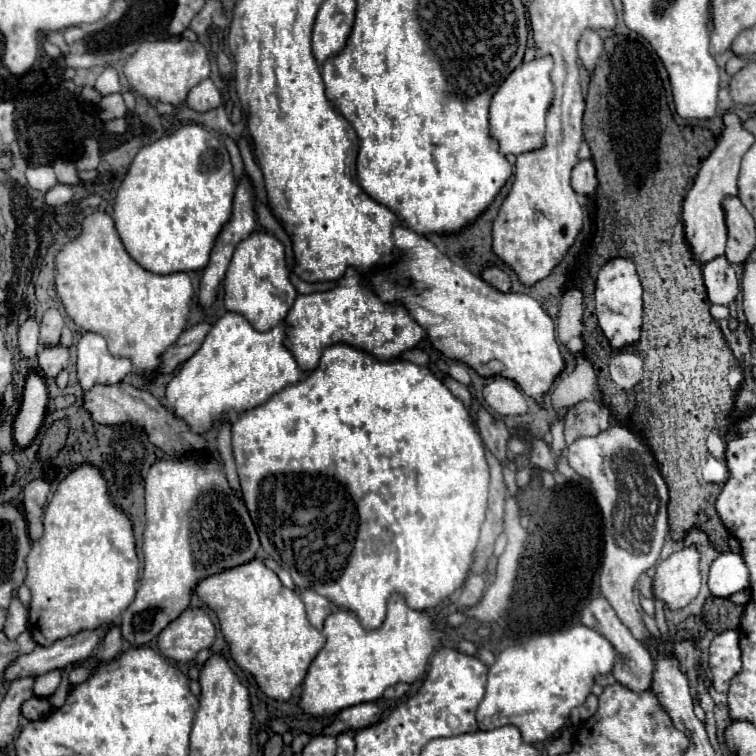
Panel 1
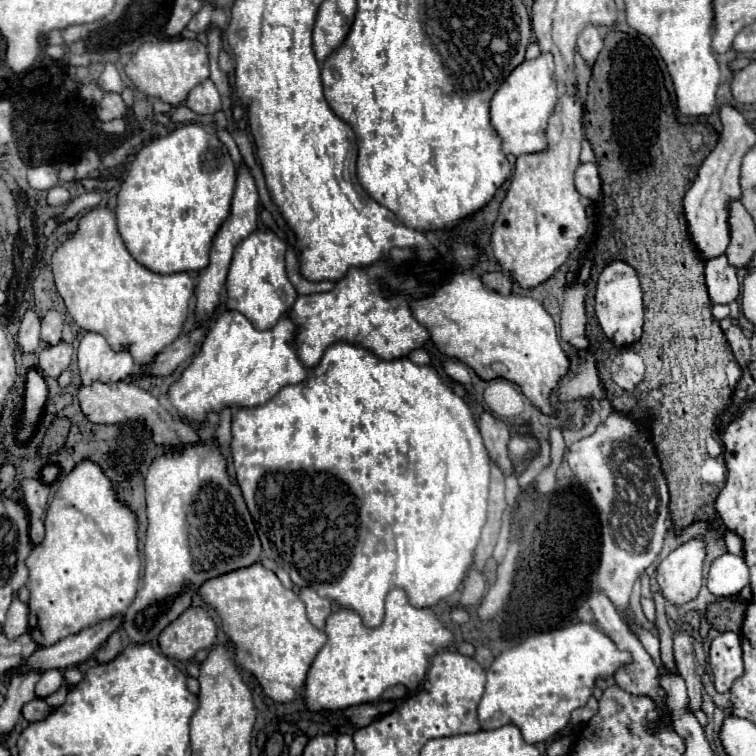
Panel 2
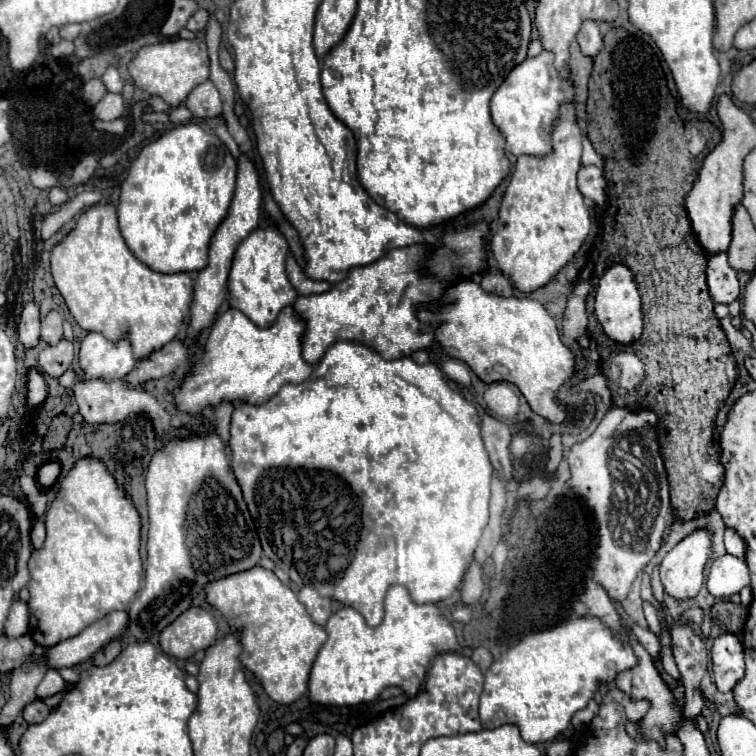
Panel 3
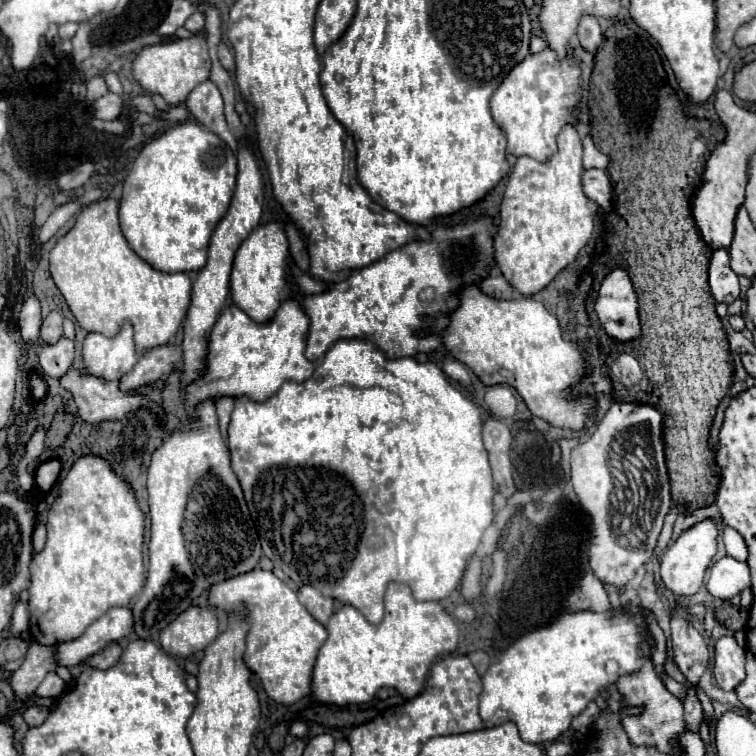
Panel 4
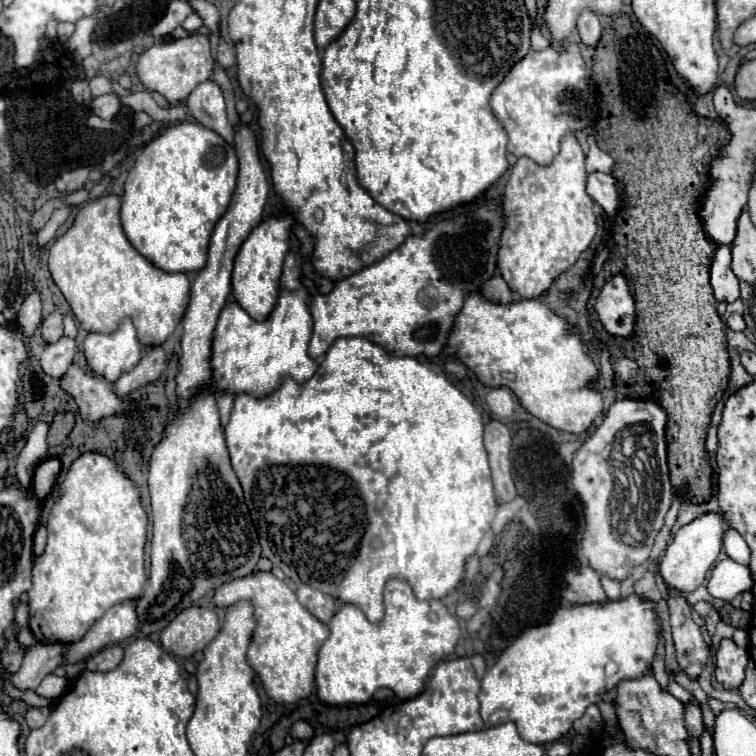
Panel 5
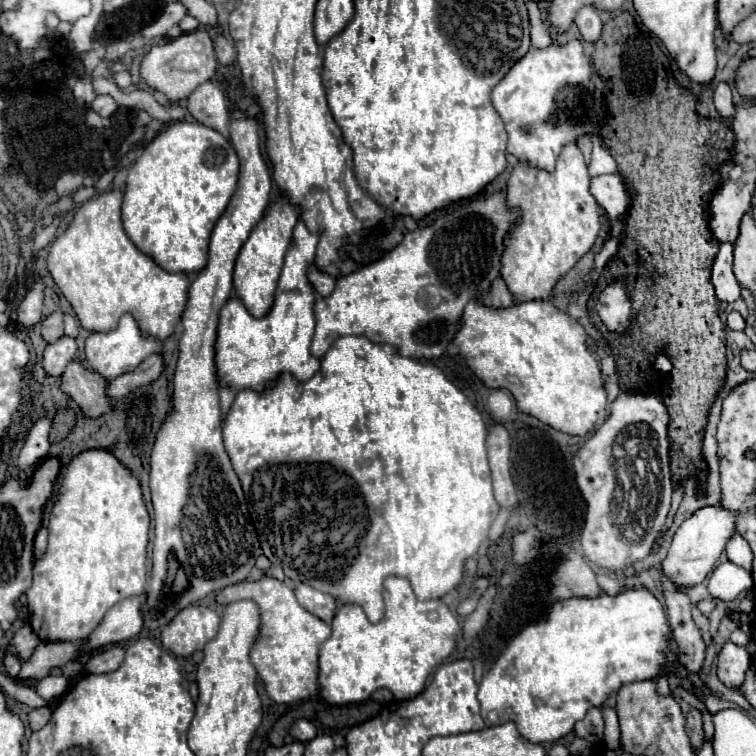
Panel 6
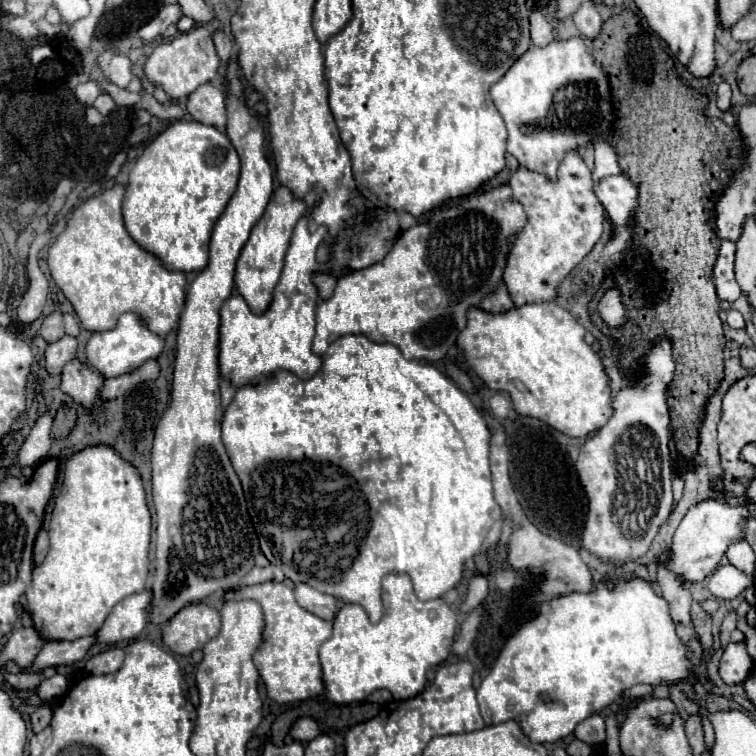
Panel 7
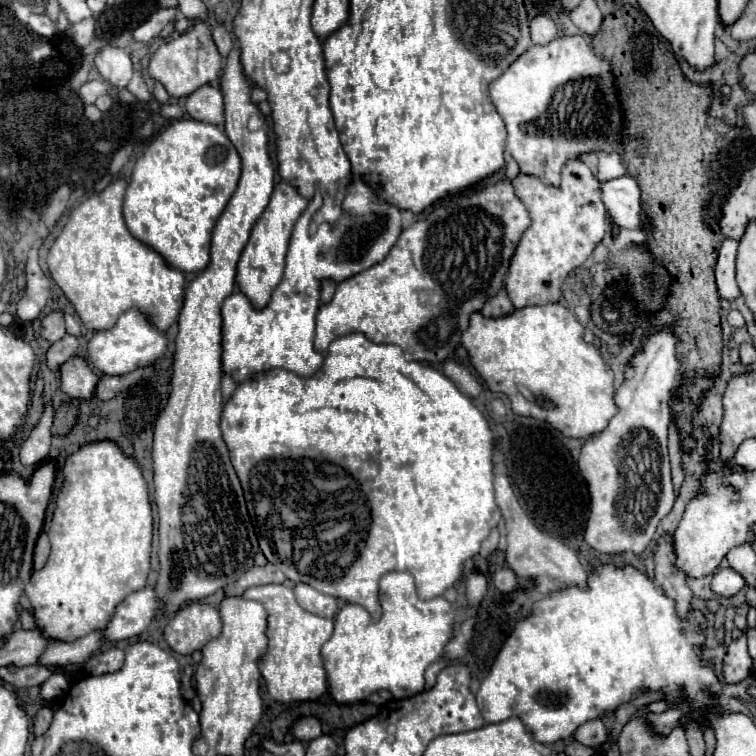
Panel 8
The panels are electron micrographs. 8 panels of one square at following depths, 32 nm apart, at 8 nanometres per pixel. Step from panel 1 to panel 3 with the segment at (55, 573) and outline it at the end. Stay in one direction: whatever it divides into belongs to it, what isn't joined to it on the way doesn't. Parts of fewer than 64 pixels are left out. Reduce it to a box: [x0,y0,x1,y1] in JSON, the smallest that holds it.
[28,458,142,648]

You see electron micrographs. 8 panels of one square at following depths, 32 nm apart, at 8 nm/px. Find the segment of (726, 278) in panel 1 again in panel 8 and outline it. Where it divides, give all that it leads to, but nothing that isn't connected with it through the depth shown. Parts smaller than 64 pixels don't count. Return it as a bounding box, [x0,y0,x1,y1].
[716,238,740,302]

